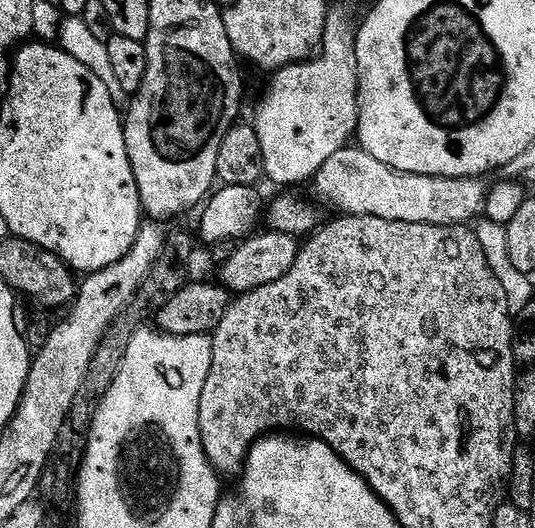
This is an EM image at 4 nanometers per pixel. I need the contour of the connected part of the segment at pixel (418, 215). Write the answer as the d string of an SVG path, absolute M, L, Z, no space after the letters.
M347 147L336 151L336 155L332 155L332 159L328 159L328 163L324 163L324 167L320 167L320 171L312 178L314 193L319 197L317 200L323 206L326 204L338 209L334 211L342 215L375 217L376 219L388 219L400 223L460 226L473 222L483 212L488 192L487 182L484 182L485 180L476 177L429 177L415 173L401 173L384 163L380 163L380 159L372 159L372 155L368 155L360 147Z

